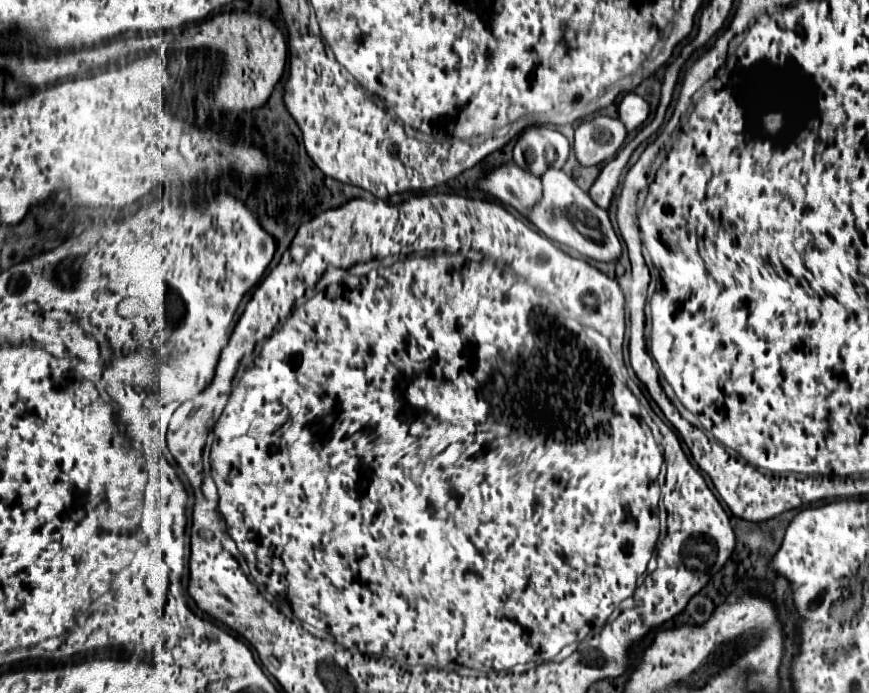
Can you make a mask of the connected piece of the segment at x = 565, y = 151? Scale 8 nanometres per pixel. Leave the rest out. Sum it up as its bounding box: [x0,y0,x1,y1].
[513,127,569,177]

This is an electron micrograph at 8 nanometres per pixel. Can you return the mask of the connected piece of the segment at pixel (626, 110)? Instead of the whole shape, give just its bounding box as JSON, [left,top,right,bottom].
[619,93,649,131]

